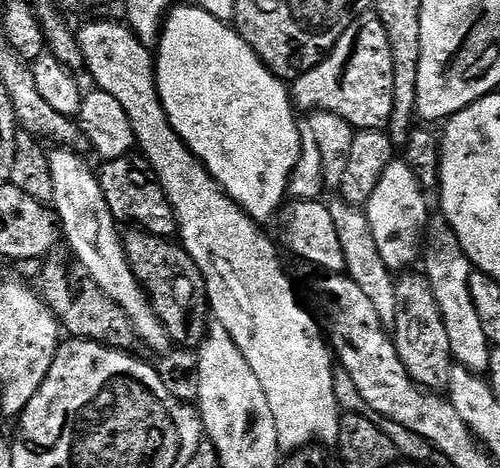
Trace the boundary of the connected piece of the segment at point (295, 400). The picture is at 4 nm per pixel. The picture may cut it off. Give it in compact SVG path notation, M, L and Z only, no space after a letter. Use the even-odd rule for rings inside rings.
M94 21L82 30L78 29L76 36L85 61L85 72L90 72L91 79L95 81L93 84L112 99L116 99L126 112L137 148L141 156L149 161L150 168L154 170L166 198L174 208L180 244L196 263L202 278L206 280L206 299L213 320L222 325L224 331L228 331L232 343L248 361L248 367L256 371L260 387L264 387L268 407L272 407L272 419L276 419L279 450L297 451L315 443L321 443L326 447L333 446L338 439L340 420L334 390L336 361L323 334L318 334L309 311L298 303L294 289L282 270L273 243L258 230L261 228L242 212L242 208L218 188L218 184L212 180L202 162L186 148L168 123L158 99L158 87L154 79L155 66L152 64L152 55L147 46L142 45L125 24L117 25L114 21Z

